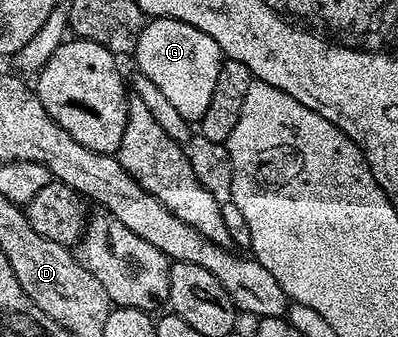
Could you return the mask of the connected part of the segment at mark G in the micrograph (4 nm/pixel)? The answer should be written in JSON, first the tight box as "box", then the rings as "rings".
{"box":[132,18,223,121],"rings":[[[151,18],[142,28],[132,52],[132,59],[138,62],[137,70],[164,93],[180,116],[189,121],[201,121],[204,113],[208,113],[223,58],[220,45],[216,45],[208,33],[200,33],[200,29],[175,19]]]}

